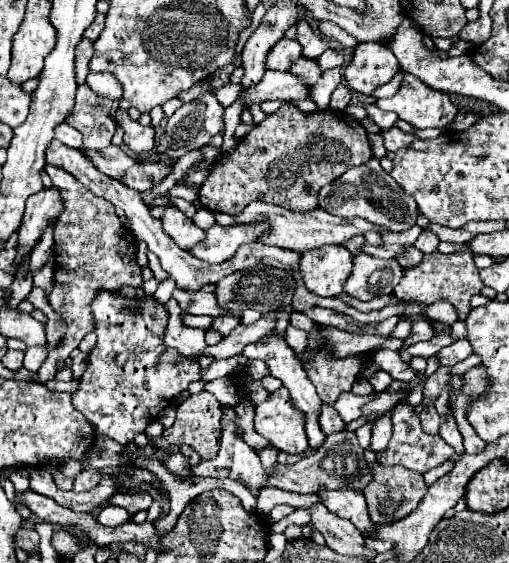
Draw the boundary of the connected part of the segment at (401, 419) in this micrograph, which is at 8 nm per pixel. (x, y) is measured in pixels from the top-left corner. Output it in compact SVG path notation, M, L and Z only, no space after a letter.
M406 402L398 404L398 406L392 410L390 420L392 420L392 426L394 426L394 434L392 434L386 450L382 450L382 452L376 454L376 458L378 458L380 464L384 464L384 466L388 466L388 464L400 464L400 466L406 466L406 468L410 468L410 470L416 470L416 472L424 474L426 470L436 468L436 466L440 466L442 462L446 462L446 460L454 454L454 450L452 450L440 436L426 434L426 432L422 430L422 424L420 424L420 418L418 418L414 406L410 406L410 404L406 404Z

